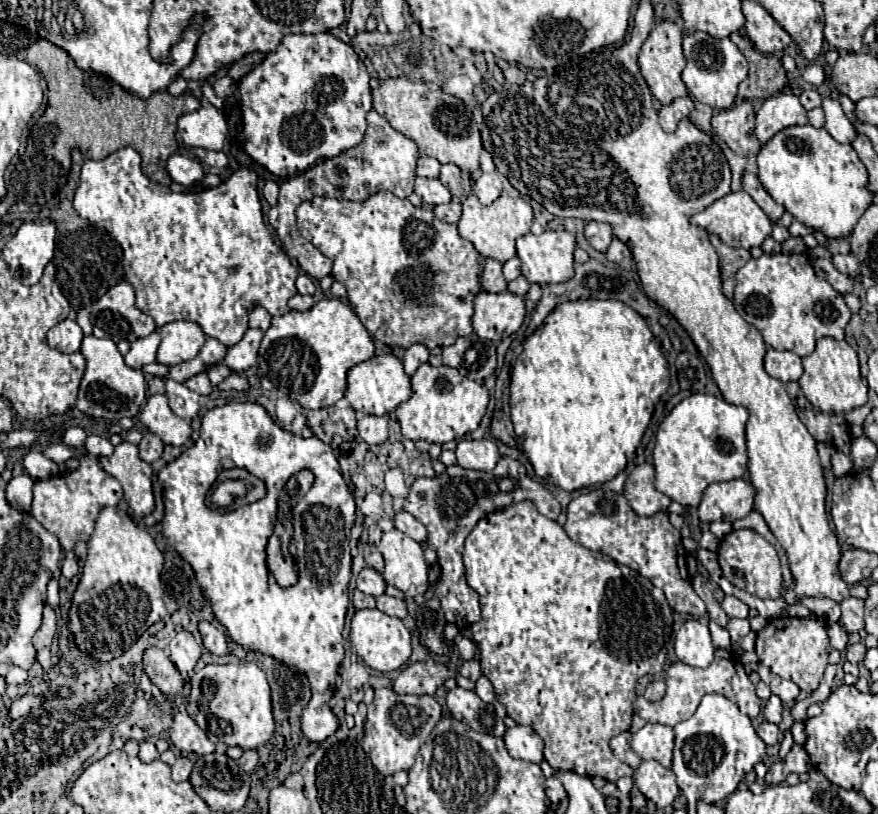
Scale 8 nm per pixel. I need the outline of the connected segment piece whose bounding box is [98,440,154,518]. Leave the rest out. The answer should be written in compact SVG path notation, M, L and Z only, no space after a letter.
M124 440L114 448L112 456L100 456L98 462L122 484L124 500L128 502L134 516L144 518L154 510L152 468L140 460L138 446Z

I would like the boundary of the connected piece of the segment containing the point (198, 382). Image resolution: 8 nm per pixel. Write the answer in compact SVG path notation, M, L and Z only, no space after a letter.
M200 372L198 376L192 376L192 378L186 380L184 384L186 384L186 388L190 388L190 390L194 390L194 392L198 392L198 394L210 394L210 392L212 392L212 384L210 384L206 372Z

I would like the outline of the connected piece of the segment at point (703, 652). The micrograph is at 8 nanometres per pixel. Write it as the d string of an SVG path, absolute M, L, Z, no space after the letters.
M688 620L676 634L674 650L678 660L706 668L714 660L714 646L708 632L708 624L704 620Z

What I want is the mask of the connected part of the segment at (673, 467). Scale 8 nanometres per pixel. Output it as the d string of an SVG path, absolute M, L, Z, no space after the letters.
M692 394L678 402L656 432L654 486L674 502L696 508L708 484L742 478L748 466L744 438L746 420L748 410L744 406L728 404L724 398L710 394Z

